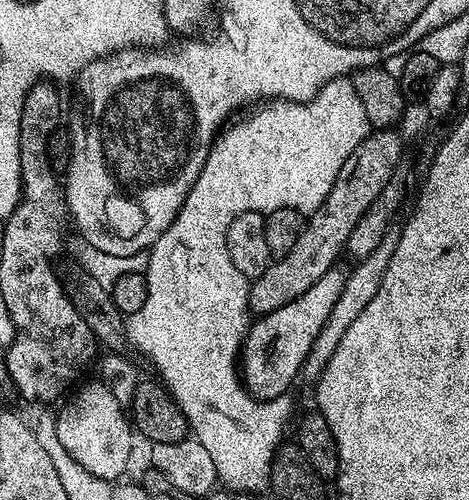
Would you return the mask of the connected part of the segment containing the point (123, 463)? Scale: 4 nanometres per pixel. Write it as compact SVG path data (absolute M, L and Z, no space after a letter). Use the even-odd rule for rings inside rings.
M93 380L78 390L79 388L62 404L65 405L56 414L56 435L59 442L84 470L100 479L111 482L119 481L130 464L132 438L134 439L134 432L123 403L117 400L114 394L99 380Z

